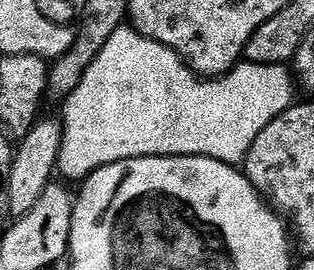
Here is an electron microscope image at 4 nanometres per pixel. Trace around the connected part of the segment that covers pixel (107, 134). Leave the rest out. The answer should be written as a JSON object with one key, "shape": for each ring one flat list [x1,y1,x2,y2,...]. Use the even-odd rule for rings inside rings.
{"shape":[[123,24,116,32,112,33,111,39,104,44,104,48,100,49,99,54,92,60,92,64,84,72,83,78,79,80,75,90,64,98,66,107,63,108,62,114,60,113,62,147,60,148,56,170,59,175,63,174,66,178,85,180,92,172,96,172,113,162,123,162,129,158,193,156,196,158,214,158,218,162,242,164,245,163,246,153,252,148,252,144,256,144,256,136,260,136,260,132,264,132,264,128,268,128,268,124,272,124,272,120,276,120,276,116,280,116,289,108,295,101,294,94,296,95,296,83,291,71,285,65,256,66,253,64,239,64,220,78,203,80,193,70,188,69,183,64,182,58,176,56,176,52,172,52,172,48,168,48,156,40,148,40,148,36,140,36,140,32,136,32,133,26]]}

